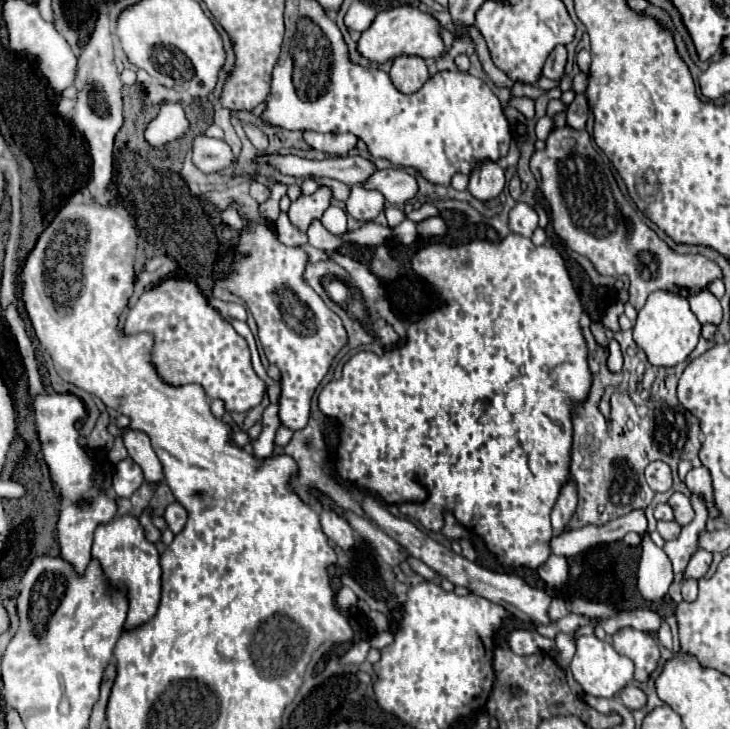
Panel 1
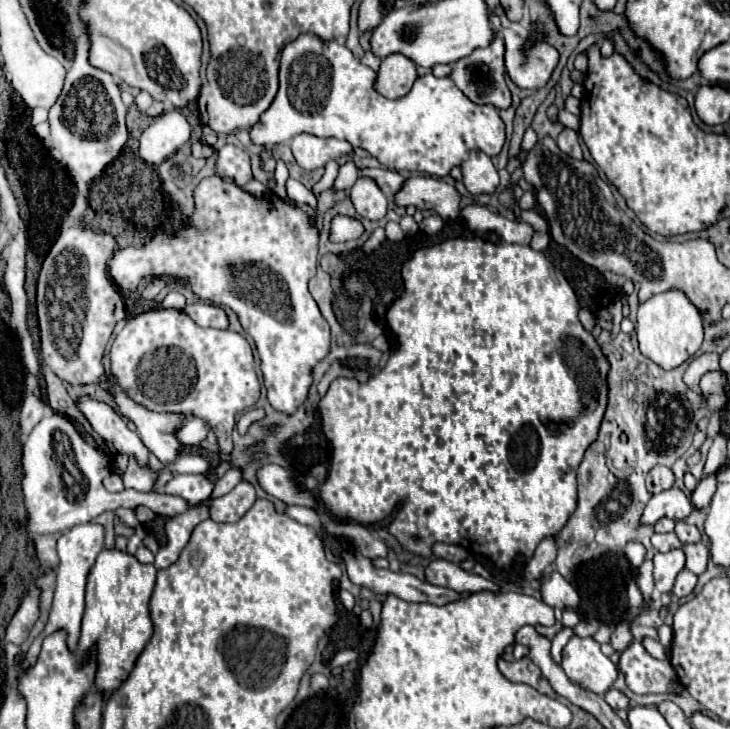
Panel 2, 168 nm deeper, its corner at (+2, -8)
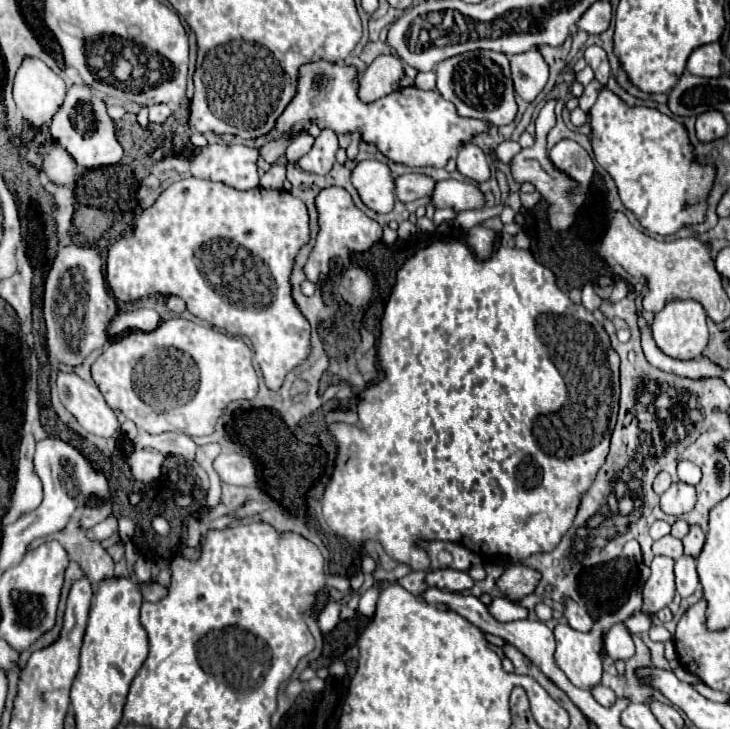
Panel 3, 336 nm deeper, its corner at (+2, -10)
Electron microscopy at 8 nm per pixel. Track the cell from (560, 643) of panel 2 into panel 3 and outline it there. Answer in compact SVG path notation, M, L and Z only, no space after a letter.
M564 598L564 618L568 622L570 628L574 630L580 630L580 632L588 632L592 628L592 622L590 622L590 616L586 612L584 606L576 604L572 598Z

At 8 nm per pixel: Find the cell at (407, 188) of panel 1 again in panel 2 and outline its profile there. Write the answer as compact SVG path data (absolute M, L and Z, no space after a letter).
M430 176L408 178L400 192L394 196L396 204L400 206L416 206L418 210L434 210L444 222L456 220L460 210L460 194L458 190L440 180Z

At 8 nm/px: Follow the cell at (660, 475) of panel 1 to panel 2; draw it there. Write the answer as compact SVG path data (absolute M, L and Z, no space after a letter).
M656 466L650 470L648 478L646 478L646 488L650 494L658 494L658 492L664 492L668 488L674 486L674 474L670 468L666 466Z

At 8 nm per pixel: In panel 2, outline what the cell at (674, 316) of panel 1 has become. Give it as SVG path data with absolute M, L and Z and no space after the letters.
M676 288L652 296L648 302L640 304L636 334L640 342L640 352L652 362L660 364L664 370L672 370L692 358L704 340L704 328L698 308L688 300L688 296Z

